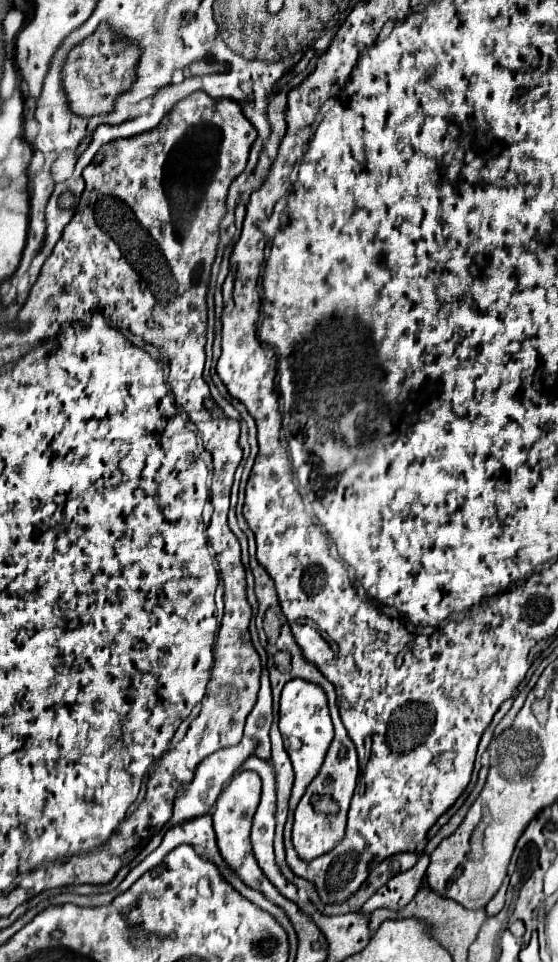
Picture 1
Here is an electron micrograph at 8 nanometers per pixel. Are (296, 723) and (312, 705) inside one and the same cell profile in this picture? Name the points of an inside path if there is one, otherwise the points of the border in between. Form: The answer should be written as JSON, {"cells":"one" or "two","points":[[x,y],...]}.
{"cells":"one","points":[[302,712]]}

